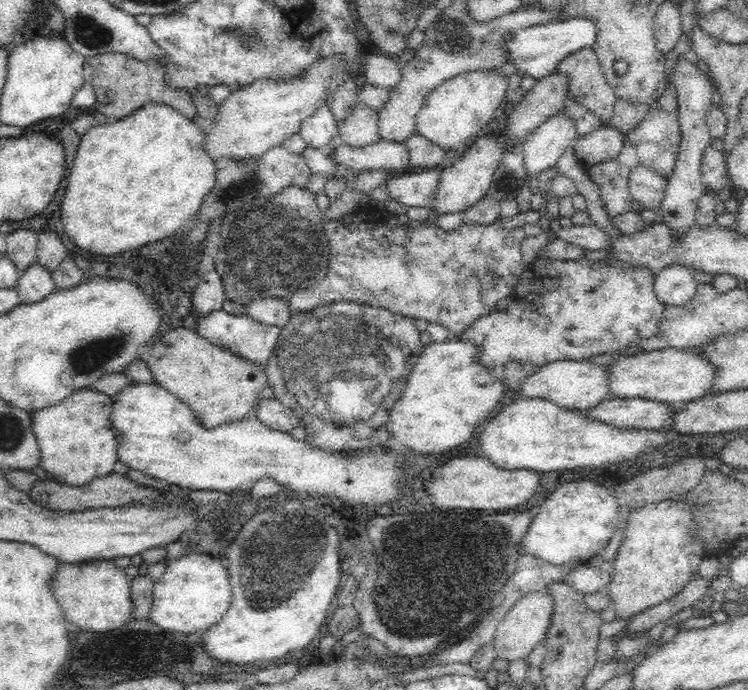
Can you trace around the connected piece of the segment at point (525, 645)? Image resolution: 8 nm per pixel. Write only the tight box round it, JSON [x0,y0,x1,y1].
[491,585,556,661]

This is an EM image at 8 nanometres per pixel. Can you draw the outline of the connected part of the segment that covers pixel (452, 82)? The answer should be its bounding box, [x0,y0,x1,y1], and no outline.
[415,71,505,151]

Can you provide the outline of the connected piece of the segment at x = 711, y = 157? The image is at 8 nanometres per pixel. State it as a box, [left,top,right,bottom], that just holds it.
[701,146,731,192]

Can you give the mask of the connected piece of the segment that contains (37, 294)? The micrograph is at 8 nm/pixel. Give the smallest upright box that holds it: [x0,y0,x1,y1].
[13,262,55,306]

